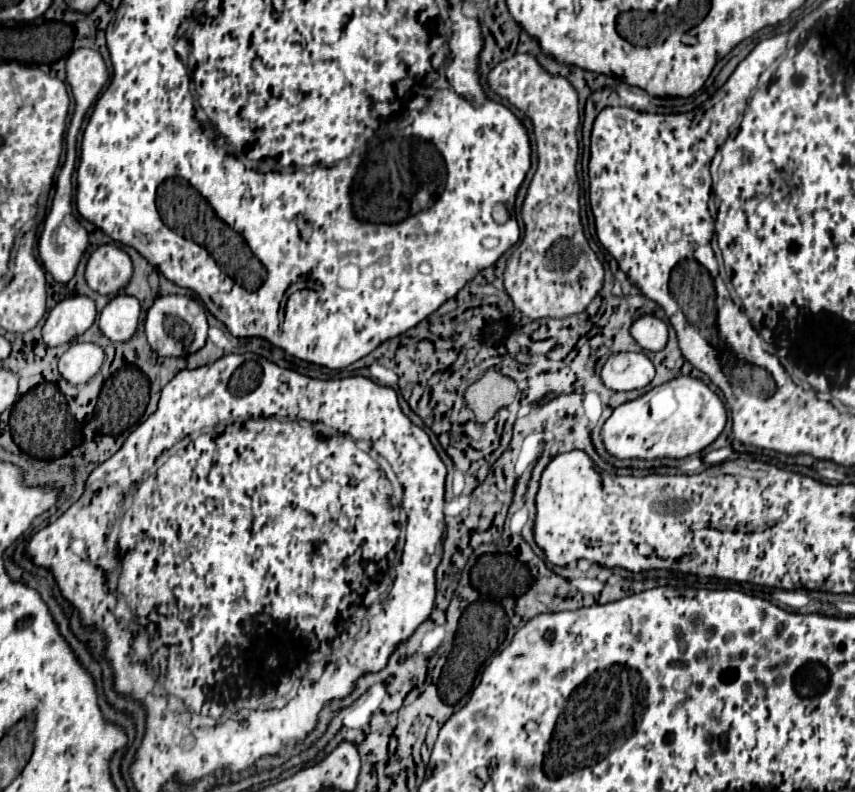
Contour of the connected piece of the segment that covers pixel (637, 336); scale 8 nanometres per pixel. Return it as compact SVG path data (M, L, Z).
M642 316L638 318L630 328L632 338L638 342L640 348L648 352L660 352L666 348L668 342L668 328L662 320L654 316Z

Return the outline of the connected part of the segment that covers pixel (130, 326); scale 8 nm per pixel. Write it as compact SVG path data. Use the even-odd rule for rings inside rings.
M118 294L102 310L98 324L102 334L112 342L128 342L138 328L140 304L134 296Z

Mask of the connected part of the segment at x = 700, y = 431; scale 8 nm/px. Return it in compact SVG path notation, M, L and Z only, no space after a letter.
M680 376L644 396L618 406L602 426L602 442L618 460L660 460L686 458L710 446L726 426L722 400L700 380Z

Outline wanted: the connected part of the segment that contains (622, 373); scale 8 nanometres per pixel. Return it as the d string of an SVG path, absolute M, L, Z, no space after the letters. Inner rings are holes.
M642 352L612 354L602 368L602 382L614 392L646 388L654 378L654 364Z

